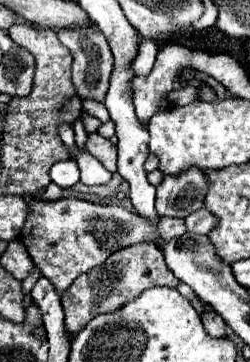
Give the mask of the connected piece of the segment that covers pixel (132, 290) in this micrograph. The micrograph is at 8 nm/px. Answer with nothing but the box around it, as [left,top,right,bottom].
[62,242,180,338]

